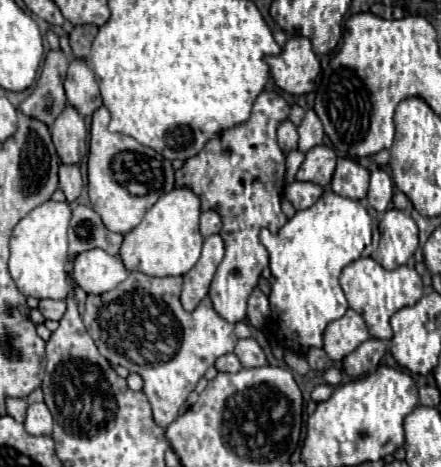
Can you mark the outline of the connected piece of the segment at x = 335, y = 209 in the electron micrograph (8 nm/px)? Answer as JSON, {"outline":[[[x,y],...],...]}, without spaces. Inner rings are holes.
{"outline":[[[325,191],[313,207],[297,211],[277,235],[269,231],[261,233],[261,243],[269,251],[271,321],[281,345],[301,355],[311,347],[323,345],[325,327],[349,309],[339,285],[339,275],[343,267],[357,261],[365,246],[371,243],[373,227],[373,219],[363,201]]]}

